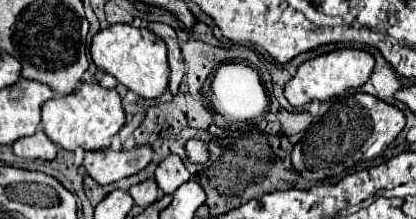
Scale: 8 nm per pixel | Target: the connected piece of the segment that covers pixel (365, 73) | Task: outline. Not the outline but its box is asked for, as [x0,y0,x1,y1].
[284,49,374,107]

